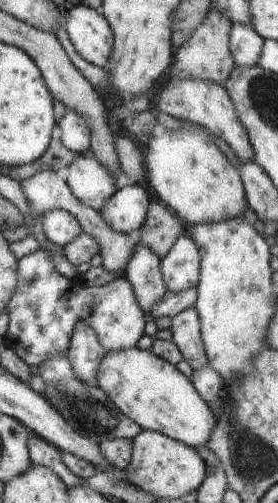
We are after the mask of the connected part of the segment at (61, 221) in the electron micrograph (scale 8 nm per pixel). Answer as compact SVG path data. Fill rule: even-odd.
M50 210L45 212L43 226L39 233L51 240L52 244L66 245L81 234L81 223L70 212L64 210Z

